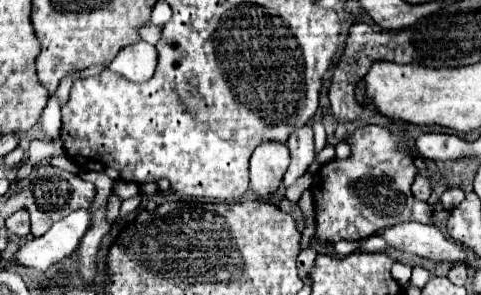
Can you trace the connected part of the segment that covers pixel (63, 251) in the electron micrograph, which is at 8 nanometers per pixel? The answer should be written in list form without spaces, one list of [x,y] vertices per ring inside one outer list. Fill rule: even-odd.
[[[93,207],[73,211],[65,219],[57,221],[43,237],[25,243],[17,251],[17,261],[25,267],[45,273],[51,265],[75,253],[79,241],[91,227],[91,217],[93,217]]]

